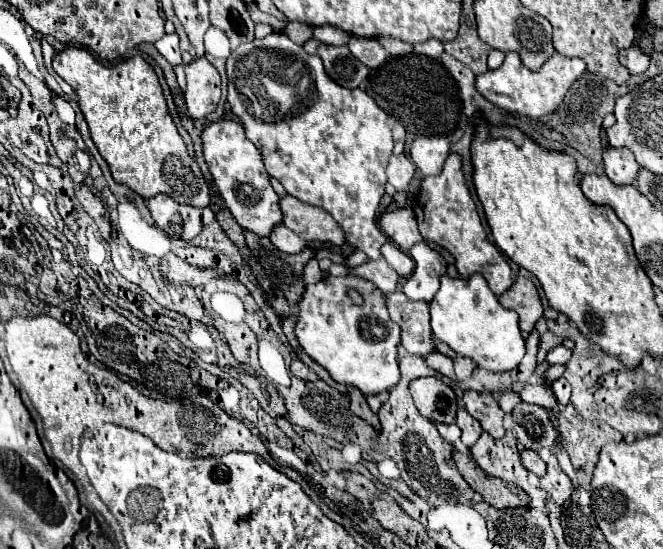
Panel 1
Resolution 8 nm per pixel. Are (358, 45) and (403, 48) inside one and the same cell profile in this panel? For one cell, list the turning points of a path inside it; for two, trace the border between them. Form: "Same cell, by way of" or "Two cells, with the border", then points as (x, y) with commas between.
Two cells, with the border (378, 38), (379, 43), (383, 47), (385, 47), (388, 57)

